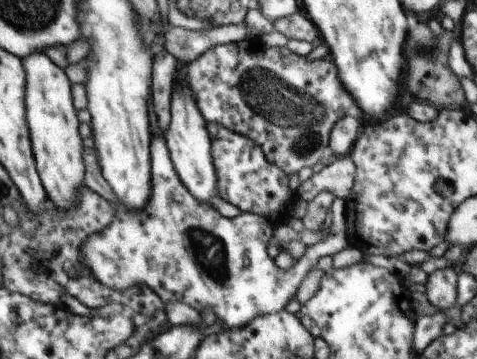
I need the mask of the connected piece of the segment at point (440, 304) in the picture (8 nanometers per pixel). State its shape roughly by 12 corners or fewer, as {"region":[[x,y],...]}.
{"region":[[457,267],[427,277],[427,301],[439,309],[457,303]]}

